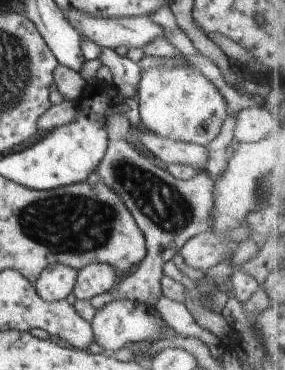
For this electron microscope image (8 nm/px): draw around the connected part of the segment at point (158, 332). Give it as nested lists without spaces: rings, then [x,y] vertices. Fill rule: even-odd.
[[[127,299],[112,301],[107,305],[101,306],[91,318],[90,328],[92,329],[94,342],[106,354],[113,353],[126,343],[140,342],[141,340],[151,340],[153,343],[161,338],[175,334],[152,309],[135,300]]]

